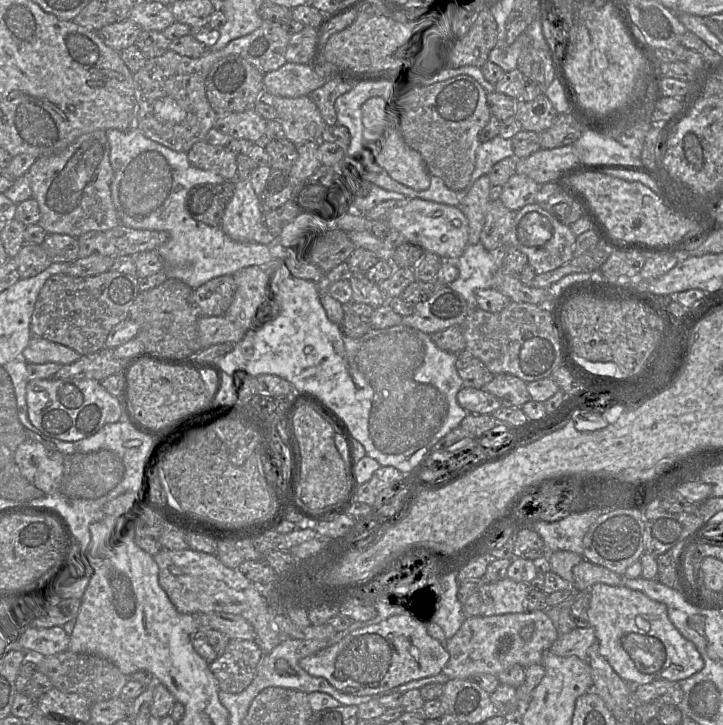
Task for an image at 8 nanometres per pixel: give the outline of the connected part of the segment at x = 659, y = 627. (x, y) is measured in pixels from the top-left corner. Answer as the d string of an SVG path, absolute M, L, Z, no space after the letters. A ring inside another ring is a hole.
M597 583L590 588L589 592L589 625L595 631L599 652L622 680L631 685L643 685L662 679L678 682L703 669L704 661L696 646L684 638L672 624L667 607L663 603L622 585L610 586Z

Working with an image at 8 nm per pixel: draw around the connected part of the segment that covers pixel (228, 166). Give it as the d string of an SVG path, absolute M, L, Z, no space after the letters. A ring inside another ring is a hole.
M203 139L195 143L187 154L190 163L199 169L215 172L225 181L237 178L237 154L227 147L213 146Z

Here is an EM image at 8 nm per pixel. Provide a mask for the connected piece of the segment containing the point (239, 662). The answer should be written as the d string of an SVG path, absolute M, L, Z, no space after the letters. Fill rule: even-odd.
M230 639L223 653L209 664L219 688L238 694L254 680L262 651L254 640Z

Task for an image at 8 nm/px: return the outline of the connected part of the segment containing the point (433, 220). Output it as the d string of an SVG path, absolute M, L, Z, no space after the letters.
M412 198L397 204L384 219L391 229L399 231L405 240L420 246L425 252L437 254L443 260L455 261L469 245L468 219L458 206Z

